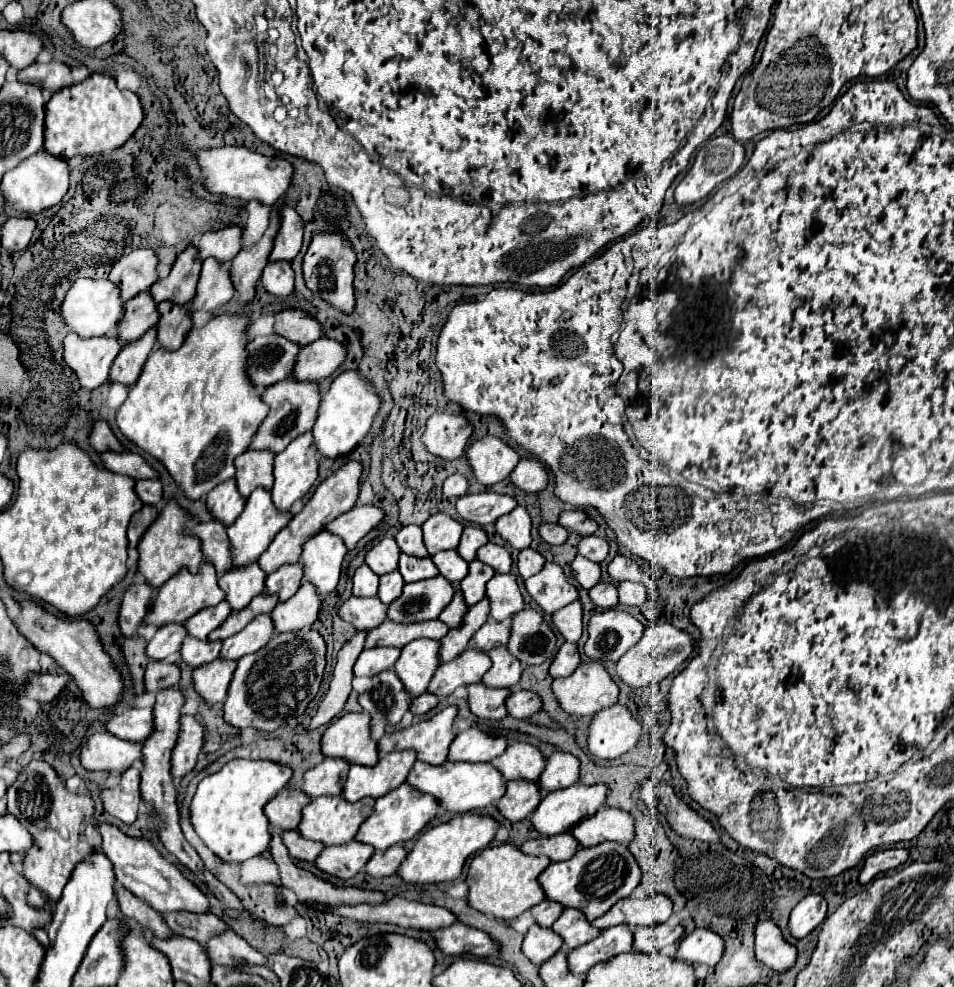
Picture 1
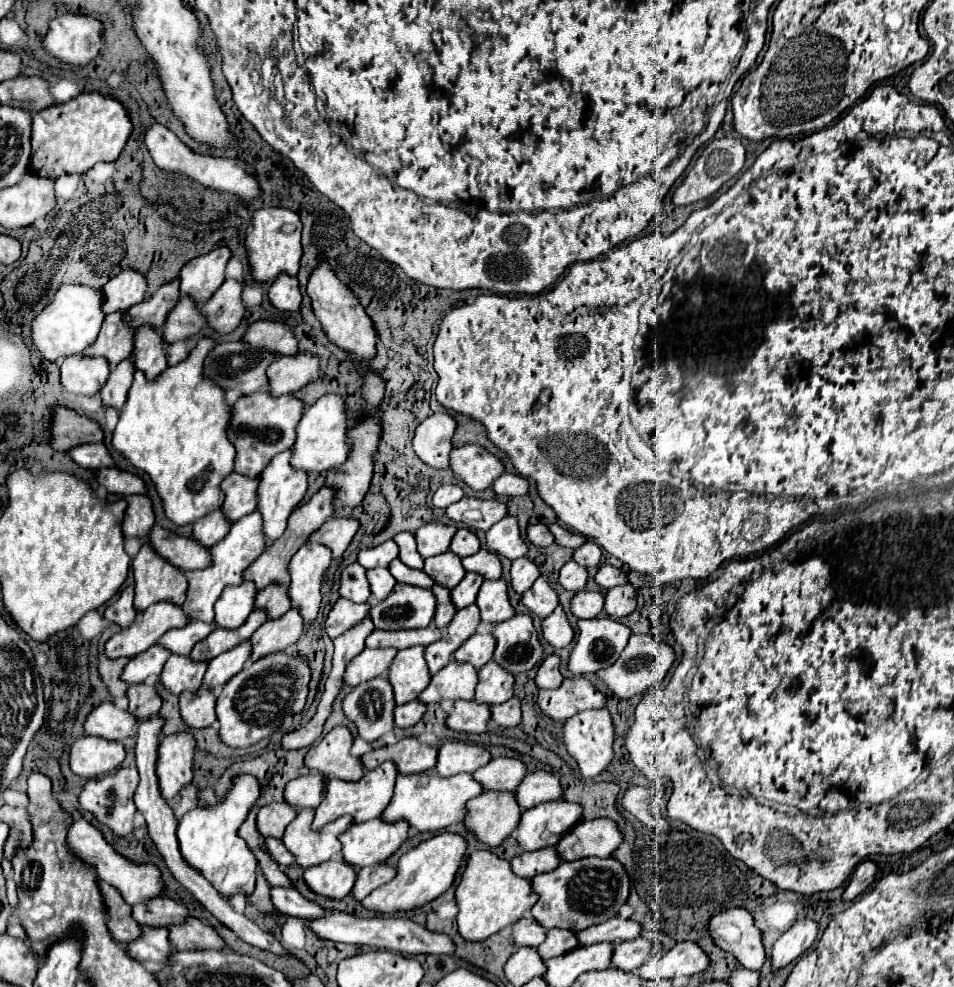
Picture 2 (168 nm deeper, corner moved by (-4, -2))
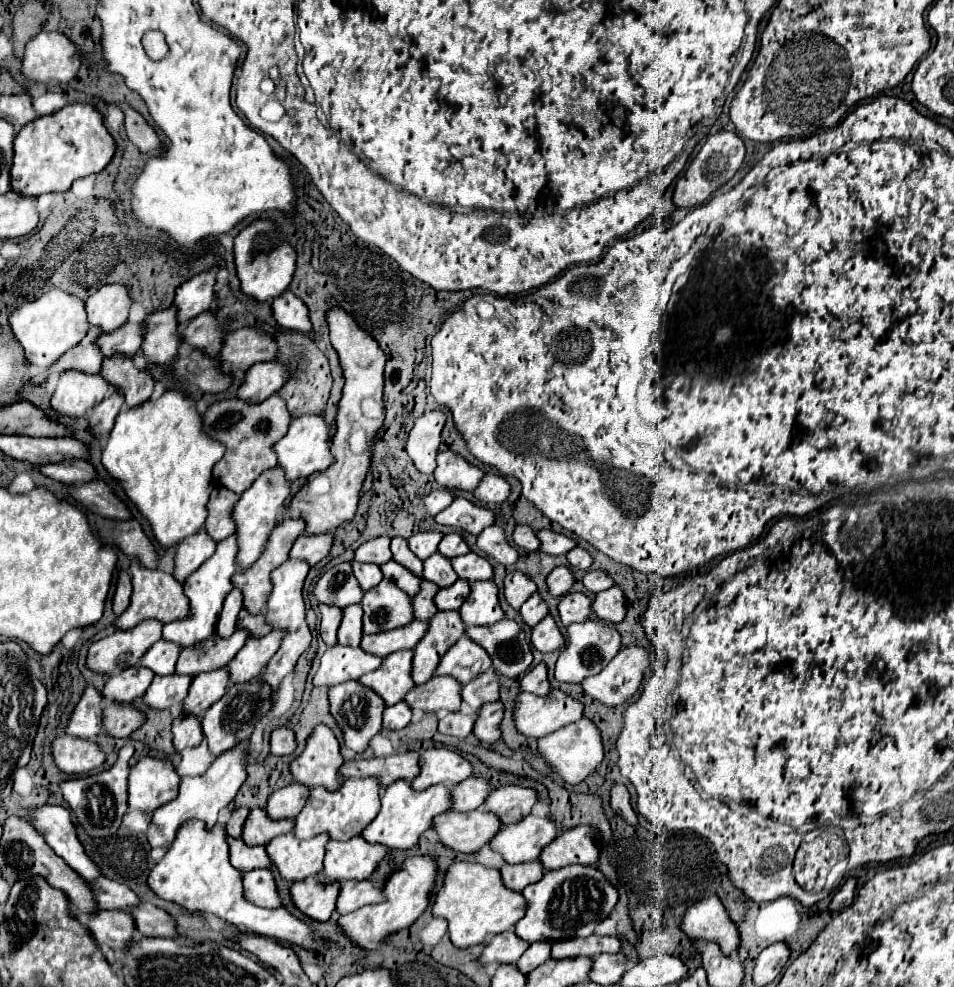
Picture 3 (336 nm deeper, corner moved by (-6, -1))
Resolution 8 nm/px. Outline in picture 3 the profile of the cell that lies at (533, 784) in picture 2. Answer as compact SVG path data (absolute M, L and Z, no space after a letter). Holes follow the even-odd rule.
M506 785L494 789L484 801L482 809L496 813L504 825L512 825L518 823L524 815L528 815L536 801L538 801L536 789L524 785Z

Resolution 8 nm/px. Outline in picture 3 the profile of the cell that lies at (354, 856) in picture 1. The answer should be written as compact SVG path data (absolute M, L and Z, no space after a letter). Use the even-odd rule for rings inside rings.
M318 875L292 883L294 905L316 921L326 921L336 909L340 883L320 883Z

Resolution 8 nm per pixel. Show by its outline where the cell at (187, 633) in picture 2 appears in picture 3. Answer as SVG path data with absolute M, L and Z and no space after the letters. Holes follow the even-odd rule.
M160 639L144 653L144 657L140 659L140 665L152 669L158 675L170 675L176 669L176 661L180 657L180 651L182 651L180 645Z

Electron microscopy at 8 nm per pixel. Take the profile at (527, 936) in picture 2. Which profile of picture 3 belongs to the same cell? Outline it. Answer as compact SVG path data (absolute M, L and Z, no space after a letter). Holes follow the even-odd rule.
M504 931L494 935L488 941L480 961L482 963L516 963L528 947L530 943L514 935L514 931Z

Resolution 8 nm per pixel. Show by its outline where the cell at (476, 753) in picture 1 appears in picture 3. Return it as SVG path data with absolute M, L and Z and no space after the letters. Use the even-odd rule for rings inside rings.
M432 747L420 755L420 775L412 779L412 787L428 789L436 783L456 785L474 775L474 765L458 751L448 747Z

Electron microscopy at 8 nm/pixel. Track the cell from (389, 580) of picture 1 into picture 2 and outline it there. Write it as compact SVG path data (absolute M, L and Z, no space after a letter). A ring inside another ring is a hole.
M370 568L370 570L366 570L366 578L368 578L374 600L384 600L390 594L390 588L394 588L394 584L396 584L396 580L394 580L394 576L390 576L388 568Z

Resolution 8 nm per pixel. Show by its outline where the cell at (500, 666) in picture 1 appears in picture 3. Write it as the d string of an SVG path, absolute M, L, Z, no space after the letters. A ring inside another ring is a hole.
M488 669L484 675L472 679L462 687L462 701L472 711L480 711L484 703L498 699L500 699L500 681L492 669Z

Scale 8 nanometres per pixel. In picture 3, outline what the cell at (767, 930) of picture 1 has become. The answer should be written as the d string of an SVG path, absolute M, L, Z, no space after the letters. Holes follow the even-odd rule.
M716 895L694 903L682 919L682 929L692 935L692 939L718 943L726 957L738 953L742 943L736 923L730 919L724 903Z

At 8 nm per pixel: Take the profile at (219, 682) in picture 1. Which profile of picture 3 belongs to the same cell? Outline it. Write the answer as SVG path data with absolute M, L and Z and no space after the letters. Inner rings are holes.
M180 713L174 723L172 723L172 733L174 733L174 745L176 751L182 751L184 747L198 747L204 739L200 717Z

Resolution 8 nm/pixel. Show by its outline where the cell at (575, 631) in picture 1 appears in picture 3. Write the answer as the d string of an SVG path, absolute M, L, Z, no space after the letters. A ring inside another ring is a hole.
M546 615L534 629L532 629L532 645L542 651L542 653L550 653L550 651L558 651L562 649L566 643L560 627L556 625L552 615Z

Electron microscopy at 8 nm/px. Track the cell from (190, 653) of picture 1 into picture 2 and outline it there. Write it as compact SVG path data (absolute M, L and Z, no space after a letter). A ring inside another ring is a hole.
M170 656L162 668L162 686L180 696L182 692L196 692L202 686L206 662L192 662L188 656Z

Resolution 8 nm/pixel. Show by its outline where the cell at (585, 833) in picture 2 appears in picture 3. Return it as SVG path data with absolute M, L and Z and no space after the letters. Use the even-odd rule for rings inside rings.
M578 825L574 829L562 831L548 847L544 847L540 861L542 865L552 871L572 863L578 865L594 865L598 863L598 843L596 843L598 829L590 825Z

